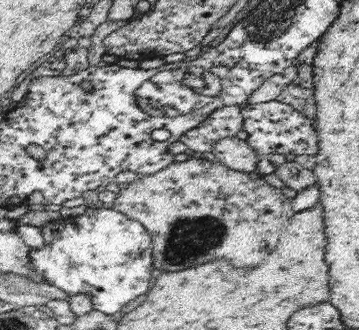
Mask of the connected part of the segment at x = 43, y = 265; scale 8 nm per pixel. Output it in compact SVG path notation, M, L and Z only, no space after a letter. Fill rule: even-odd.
M88 207L83 216L77 218L59 218L41 228L45 241L42 249L31 249L30 267L44 278L47 283L56 286L69 296L86 294L93 302L93 308L106 314L120 314L120 310L138 296L146 295L154 269L152 237L144 225L127 218L113 208L104 209Z

